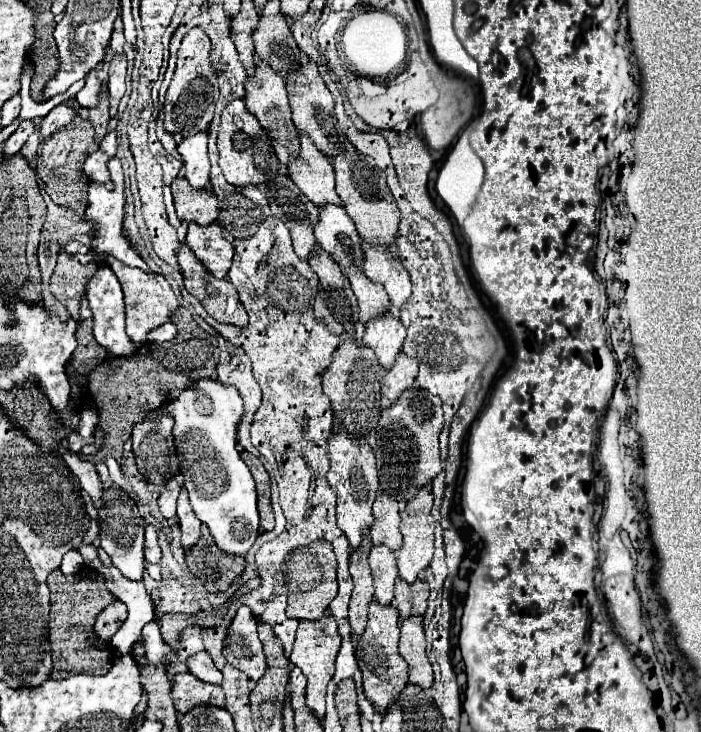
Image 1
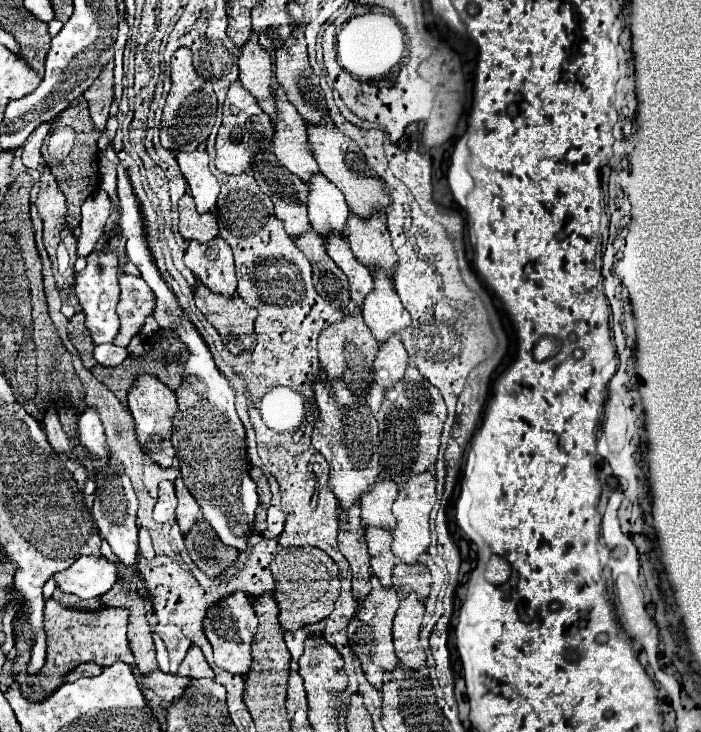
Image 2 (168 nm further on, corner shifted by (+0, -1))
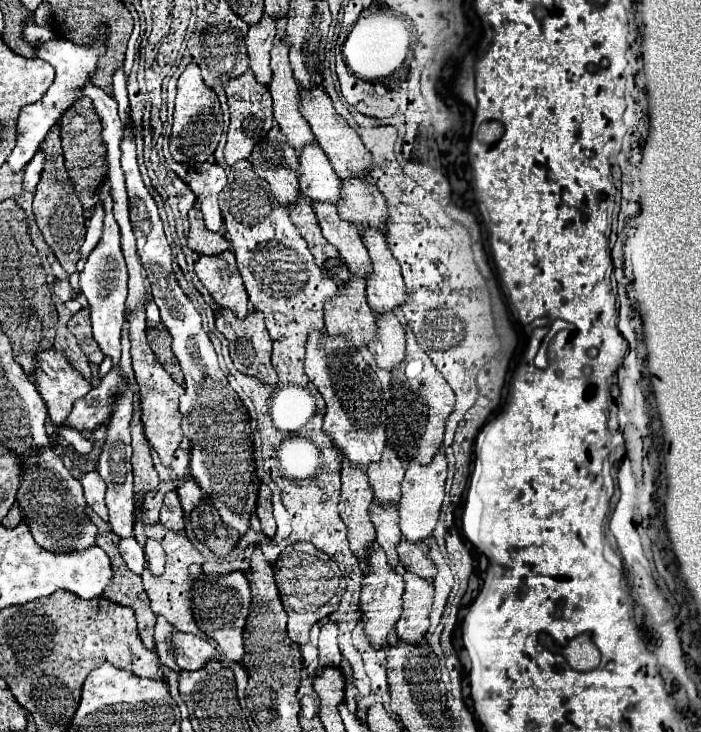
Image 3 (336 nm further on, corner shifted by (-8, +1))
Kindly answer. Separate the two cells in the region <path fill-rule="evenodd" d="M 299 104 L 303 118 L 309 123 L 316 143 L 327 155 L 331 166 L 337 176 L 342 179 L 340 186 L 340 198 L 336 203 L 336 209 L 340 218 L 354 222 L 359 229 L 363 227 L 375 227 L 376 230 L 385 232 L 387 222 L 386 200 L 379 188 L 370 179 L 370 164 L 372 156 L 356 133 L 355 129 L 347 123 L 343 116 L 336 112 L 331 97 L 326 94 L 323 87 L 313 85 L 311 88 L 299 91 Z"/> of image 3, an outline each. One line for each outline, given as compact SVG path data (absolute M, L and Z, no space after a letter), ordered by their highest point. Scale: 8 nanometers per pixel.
M313 85L308 89L300 88L299 104L303 118L309 123L316 143L321 146L321 149L327 155L327 159L331 162L331 166L335 173L337 173L337 176L341 179L352 177L370 179L369 168L372 156L368 153L362 138L359 137L355 129L347 123L343 116L336 112L331 97L326 94L323 87Z
M342 179L336 209L340 218L354 222L359 229L375 227L385 232L388 215L386 200L372 179Z

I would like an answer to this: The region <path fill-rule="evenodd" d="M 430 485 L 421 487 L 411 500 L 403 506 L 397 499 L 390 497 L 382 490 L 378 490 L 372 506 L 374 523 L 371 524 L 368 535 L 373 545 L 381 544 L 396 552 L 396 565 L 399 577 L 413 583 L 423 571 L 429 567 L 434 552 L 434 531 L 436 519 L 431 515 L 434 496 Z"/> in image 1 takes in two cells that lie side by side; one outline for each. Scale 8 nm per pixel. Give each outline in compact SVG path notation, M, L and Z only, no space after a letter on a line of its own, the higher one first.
M430 485L421 487L411 500L406 501L400 510L400 531L403 542L401 548L396 551L396 565L399 577L413 583L420 575L419 571L423 571L429 567L434 552L434 531L436 519L431 515L434 496L431 492Z
M378 490L372 506L374 523L367 532L373 545L381 544L394 552L401 548L403 542L400 531L401 507L402 505L397 502L397 499Z

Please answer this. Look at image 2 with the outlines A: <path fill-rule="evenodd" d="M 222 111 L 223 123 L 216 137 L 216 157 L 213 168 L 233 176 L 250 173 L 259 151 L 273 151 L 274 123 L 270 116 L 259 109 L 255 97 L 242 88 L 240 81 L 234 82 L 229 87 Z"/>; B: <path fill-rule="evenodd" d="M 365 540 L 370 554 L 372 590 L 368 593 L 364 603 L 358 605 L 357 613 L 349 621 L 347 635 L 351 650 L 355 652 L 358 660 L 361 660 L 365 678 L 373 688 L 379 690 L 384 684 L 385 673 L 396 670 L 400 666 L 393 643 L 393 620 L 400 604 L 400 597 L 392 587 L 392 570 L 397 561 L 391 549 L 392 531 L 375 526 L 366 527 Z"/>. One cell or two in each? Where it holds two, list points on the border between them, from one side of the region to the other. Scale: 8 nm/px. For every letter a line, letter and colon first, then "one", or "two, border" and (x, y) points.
A: one
B: two, border (372, 575), (385, 588), (391, 587)

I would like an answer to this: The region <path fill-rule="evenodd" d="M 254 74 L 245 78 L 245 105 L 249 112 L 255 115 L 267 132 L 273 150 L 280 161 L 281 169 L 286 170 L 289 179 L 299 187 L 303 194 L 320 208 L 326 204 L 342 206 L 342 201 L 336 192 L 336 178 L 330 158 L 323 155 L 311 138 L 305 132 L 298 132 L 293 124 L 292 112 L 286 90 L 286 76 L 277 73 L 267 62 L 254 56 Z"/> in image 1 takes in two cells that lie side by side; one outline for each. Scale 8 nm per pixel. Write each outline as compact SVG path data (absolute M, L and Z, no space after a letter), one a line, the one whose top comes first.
M256 55L254 56L254 66L254 74L247 76L244 82L245 105L248 111L255 115L261 123L264 131L267 132L269 140L273 144L273 150L277 154L278 161L280 161L281 169L286 170L289 159L299 154L300 148L298 130L293 124L286 90L286 76L277 73L267 62L258 59Z
M298 132L299 154L288 161L289 179L320 208L326 204L342 206L336 192L336 178L330 158L323 155L305 132Z

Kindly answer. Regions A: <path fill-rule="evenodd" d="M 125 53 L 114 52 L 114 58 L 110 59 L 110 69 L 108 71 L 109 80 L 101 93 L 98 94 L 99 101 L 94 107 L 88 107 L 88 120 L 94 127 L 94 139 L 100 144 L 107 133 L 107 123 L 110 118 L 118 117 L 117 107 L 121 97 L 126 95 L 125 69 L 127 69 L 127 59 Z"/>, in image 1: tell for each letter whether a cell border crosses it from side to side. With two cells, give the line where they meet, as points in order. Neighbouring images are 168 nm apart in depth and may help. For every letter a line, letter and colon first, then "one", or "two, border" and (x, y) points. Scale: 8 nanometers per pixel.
A: two, border (105, 86), (108, 90), (108, 113), (110, 117)

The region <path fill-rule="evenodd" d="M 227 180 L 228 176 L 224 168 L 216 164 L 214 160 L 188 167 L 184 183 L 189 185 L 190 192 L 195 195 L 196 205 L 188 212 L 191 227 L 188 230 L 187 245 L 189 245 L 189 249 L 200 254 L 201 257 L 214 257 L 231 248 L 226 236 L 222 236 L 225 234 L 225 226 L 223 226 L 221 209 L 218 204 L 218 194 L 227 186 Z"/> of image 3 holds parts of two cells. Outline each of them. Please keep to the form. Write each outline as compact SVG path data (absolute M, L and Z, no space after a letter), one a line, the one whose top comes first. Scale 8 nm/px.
M214 160L188 167L184 183L195 195L197 209L202 213L204 226L211 233L225 234L218 194L227 186L228 176Z
M194 206L188 212L188 217L191 227L188 230L187 245L193 252L200 254L201 257L214 257L231 248L226 236L211 233L211 231L207 230L207 227L204 226L202 213L197 207Z

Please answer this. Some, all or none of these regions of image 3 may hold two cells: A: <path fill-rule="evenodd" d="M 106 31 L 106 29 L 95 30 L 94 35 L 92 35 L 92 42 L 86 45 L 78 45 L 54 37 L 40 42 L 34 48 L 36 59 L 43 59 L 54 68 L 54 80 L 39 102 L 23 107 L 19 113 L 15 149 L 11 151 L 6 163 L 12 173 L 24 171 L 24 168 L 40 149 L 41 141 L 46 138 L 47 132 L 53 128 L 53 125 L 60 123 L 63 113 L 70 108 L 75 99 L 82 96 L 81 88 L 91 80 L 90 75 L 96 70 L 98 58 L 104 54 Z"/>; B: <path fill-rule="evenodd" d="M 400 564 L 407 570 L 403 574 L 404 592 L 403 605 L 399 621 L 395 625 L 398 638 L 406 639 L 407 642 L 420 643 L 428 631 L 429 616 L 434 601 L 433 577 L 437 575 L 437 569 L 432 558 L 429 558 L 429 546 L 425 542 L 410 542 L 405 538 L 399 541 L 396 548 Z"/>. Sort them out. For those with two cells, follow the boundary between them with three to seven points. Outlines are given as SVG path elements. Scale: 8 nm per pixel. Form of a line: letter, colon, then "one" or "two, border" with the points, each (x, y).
A: one
B: two, border (407, 571), (412, 571), (431, 581)

